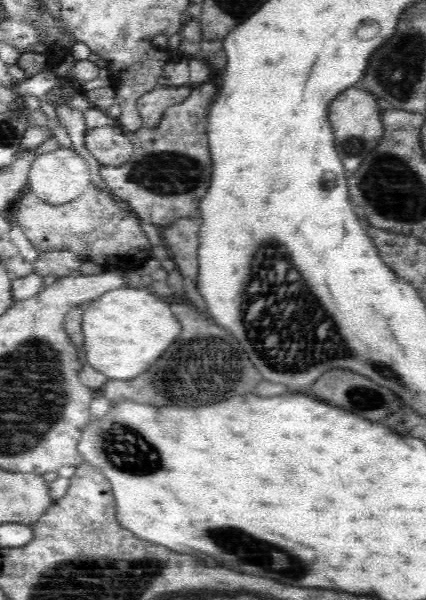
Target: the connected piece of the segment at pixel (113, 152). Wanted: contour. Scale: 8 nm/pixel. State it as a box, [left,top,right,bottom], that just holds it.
[85,126,133,166]

